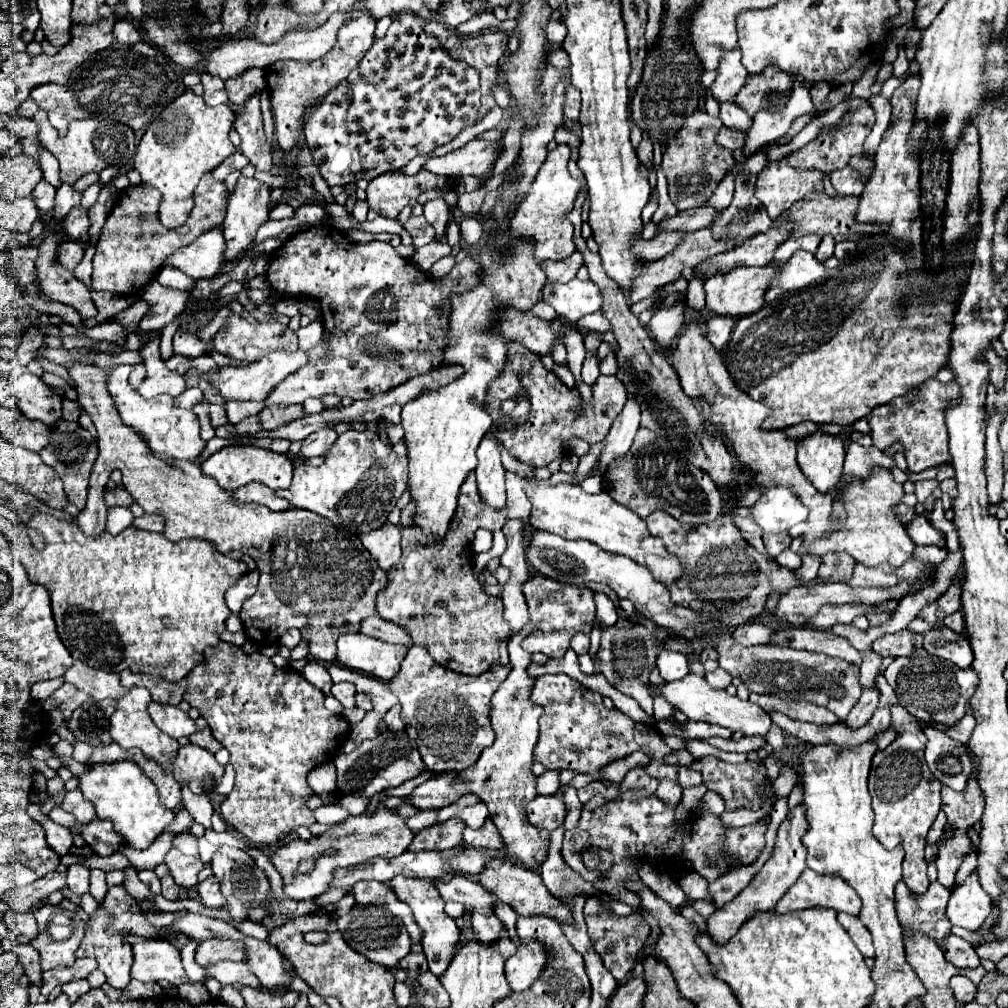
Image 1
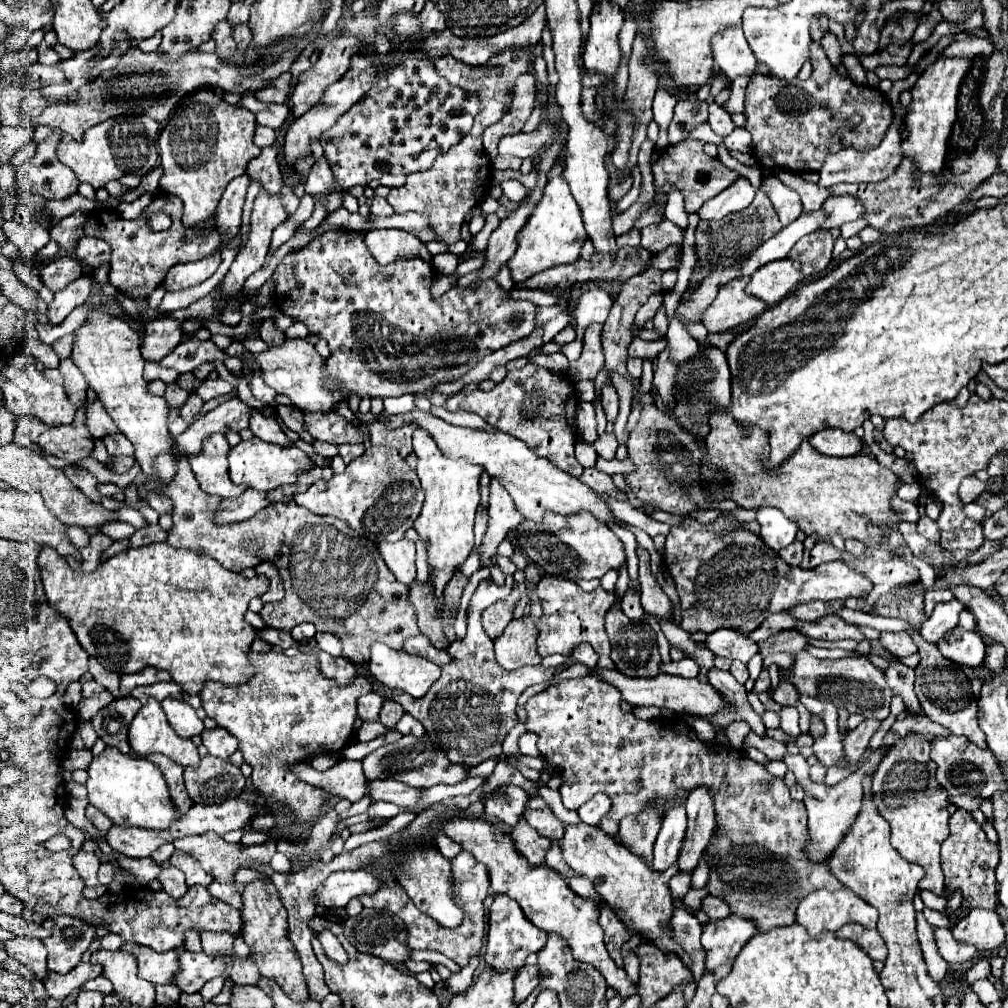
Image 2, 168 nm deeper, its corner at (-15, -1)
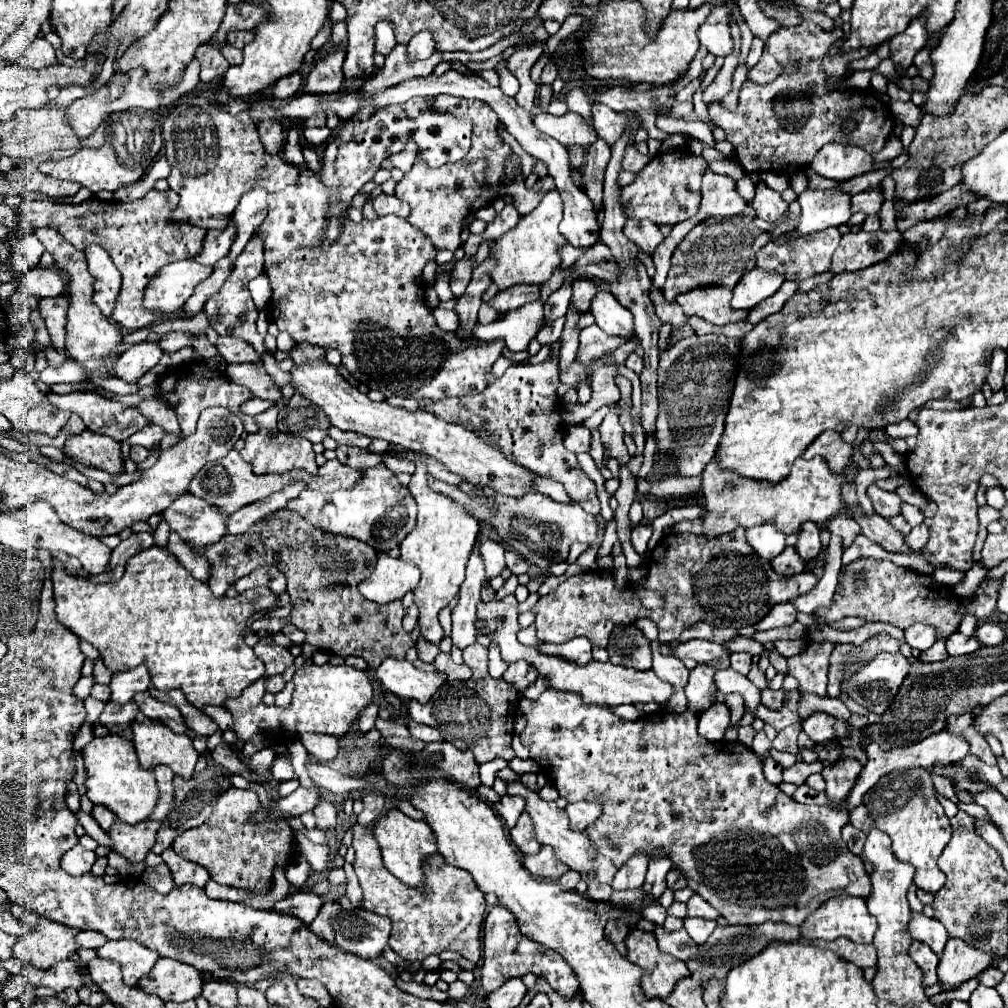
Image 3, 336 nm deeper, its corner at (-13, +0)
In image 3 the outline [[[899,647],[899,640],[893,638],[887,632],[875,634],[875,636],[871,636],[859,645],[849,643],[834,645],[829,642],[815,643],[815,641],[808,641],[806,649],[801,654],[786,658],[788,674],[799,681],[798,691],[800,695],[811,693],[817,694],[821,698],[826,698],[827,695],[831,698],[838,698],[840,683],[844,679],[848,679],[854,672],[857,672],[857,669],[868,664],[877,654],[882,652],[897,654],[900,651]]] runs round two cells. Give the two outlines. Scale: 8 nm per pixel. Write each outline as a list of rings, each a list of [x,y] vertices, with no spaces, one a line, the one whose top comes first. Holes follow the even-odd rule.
[[[880,632],[871,636],[859,645],[842,643],[834,645],[830,656],[827,695],[838,698],[840,683],[848,679],[857,669],[862,668],[882,652],[897,654],[900,651],[899,640],[887,632]]]
[[[808,641],[806,649],[799,655],[786,658],[788,674],[799,681],[798,691],[803,694],[827,696],[829,661],[834,644]]]

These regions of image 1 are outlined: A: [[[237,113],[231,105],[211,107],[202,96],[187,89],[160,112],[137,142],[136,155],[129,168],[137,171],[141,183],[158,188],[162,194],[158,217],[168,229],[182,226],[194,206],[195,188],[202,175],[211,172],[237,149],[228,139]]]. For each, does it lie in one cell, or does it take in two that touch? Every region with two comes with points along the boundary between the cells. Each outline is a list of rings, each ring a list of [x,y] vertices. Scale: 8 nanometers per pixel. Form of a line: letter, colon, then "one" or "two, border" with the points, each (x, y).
A: one

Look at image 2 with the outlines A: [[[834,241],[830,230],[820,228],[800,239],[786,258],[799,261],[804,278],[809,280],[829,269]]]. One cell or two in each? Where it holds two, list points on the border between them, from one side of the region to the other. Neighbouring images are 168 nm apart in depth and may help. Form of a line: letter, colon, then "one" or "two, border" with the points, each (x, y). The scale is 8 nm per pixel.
A: one

